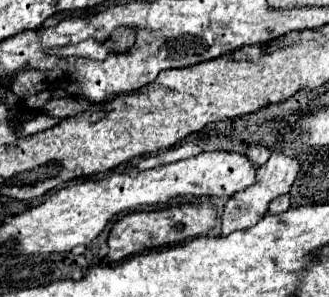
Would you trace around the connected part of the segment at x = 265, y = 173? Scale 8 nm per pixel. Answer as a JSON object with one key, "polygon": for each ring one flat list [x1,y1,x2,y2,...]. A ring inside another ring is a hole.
{"polygon":[[274,151,270,155,270,159,262,167,258,167,258,181,254,185,250,185,248,189,244,189,244,191,240,191,240,193,236,193,228,199,228,203,224,207,224,213,222,213,222,235,230,235,236,229,248,229,248,227,256,225,266,215,268,203,274,197,290,191,298,171,300,171,300,161,298,159,288,157,280,151]]}

